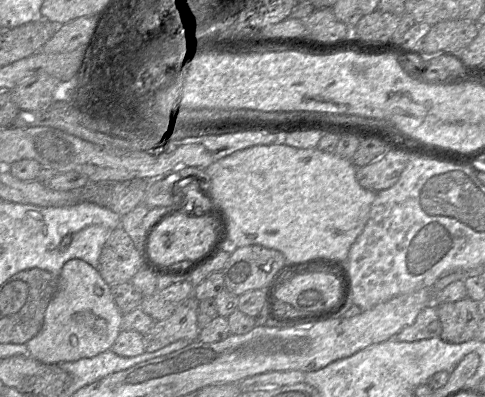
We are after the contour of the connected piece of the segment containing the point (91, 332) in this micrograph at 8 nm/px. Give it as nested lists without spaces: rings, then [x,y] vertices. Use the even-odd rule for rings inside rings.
[[[76,258],[71,259],[64,264],[62,271],[59,275],[58,289],[46,309],[45,316],[44,316],[44,323],[43,323],[41,330],[39,331],[39,333],[36,336],[34,336],[31,340],[29,340],[26,343],[26,345],[28,347],[28,351],[29,351],[29,356],[31,356],[33,359],[35,359],[41,363],[44,363],[44,364],[61,364],[64,362],[72,362],[72,361],[77,361],[77,360],[80,360],[83,358],[94,357],[94,356],[96,356],[102,352],[105,352],[107,350],[110,350],[112,348],[119,333],[122,331],[122,318],[123,318],[123,314],[118,309],[118,307],[112,297],[111,286],[108,285],[104,281],[104,279],[101,277],[98,270],[96,268],[94,268],[93,266],[91,266],[89,263],[87,263],[81,259],[76,259]]]

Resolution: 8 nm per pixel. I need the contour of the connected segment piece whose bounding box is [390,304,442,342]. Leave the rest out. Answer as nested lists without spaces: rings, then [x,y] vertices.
[[[437,305],[426,306],[416,317],[415,322],[405,327],[397,335],[390,339],[401,342],[413,342],[439,337],[442,325],[437,312]]]

